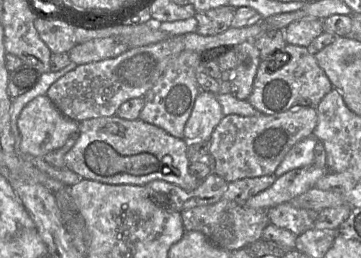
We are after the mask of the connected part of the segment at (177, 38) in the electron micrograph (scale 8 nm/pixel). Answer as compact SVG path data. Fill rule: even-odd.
M260 21L243 28L230 27L212 36L203 36L197 32L170 36L154 44L131 48L115 58L78 65L55 81L46 95L65 117L75 122L115 116L125 101L144 97L163 75L171 59L180 52L191 50L204 54L219 46L235 47L243 42L253 44L254 39L267 30L270 29Z

